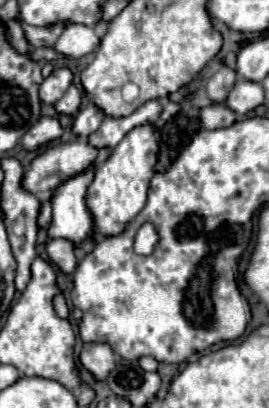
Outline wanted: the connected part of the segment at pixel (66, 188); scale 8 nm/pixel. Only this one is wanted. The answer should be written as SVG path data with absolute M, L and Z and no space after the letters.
M87 170L73 180L67 180L53 192L53 220L49 238L67 238L73 244L83 244L93 236L93 218L85 206L85 192L93 180L93 170Z

